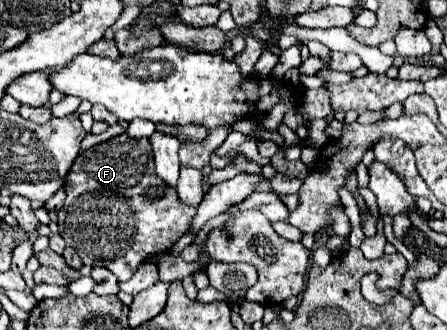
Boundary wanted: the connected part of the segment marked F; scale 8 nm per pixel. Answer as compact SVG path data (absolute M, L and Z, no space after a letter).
M124 133L76 157L72 171L66 177L66 203L58 211L58 225L66 245L76 249L84 265L102 265L110 269L118 281L128 281L136 273L138 265L148 261L152 253L172 247L176 233L184 233L184 229L188 229L192 213L196 213L196 209L180 205L176 191L170 191L168 185L156 177L150 141L146 137L132 139Z

